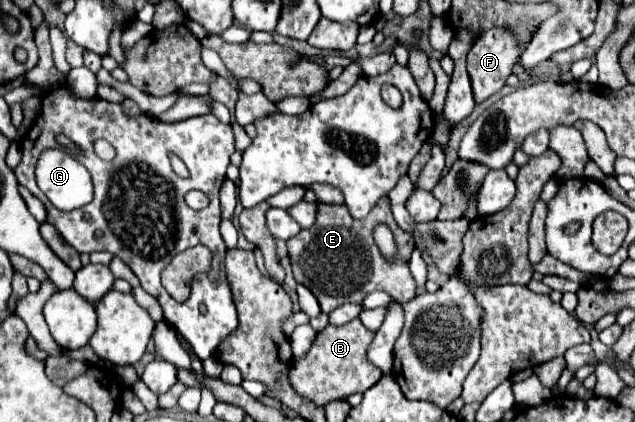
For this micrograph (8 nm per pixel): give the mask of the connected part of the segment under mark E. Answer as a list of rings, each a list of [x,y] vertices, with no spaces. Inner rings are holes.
[[[388,197],[381,198],[369,216],[361,220],[351,218],[345,204],[333,206],[317,202],[317,224],[287,240],[293,276],[299,284],[307,286],[315,294],[323,314],[329,314],[347,302],[361,304],[363,298],[375,290],[385,290],[397,302],[409,302],[415,298],[415,282],[409,272],[409,258],[415,250],[415,240],[397,225],[389,202]],[[380,223],[387,224],[399,242],[399,258],[395,262],[383,260],[373,242],[373,228]],[[361,240],[365,242],[367,252],[361,252]]]

